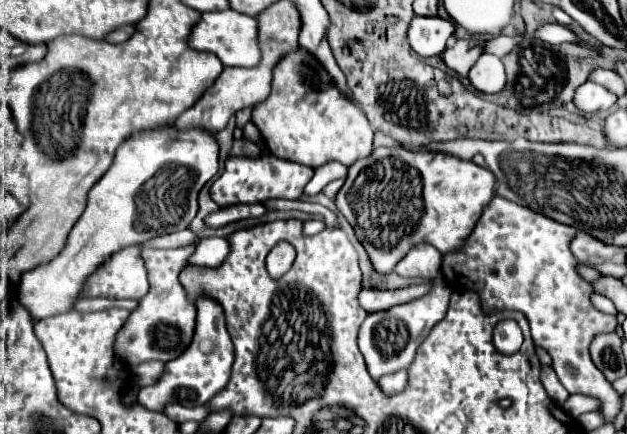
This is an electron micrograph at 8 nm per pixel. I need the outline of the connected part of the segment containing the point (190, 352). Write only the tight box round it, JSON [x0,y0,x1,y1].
[137,299,233,411]

